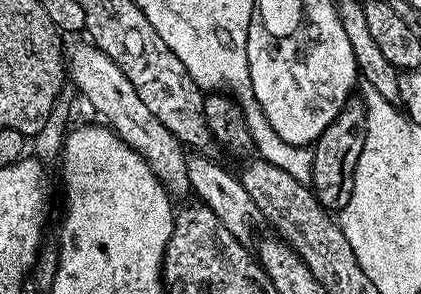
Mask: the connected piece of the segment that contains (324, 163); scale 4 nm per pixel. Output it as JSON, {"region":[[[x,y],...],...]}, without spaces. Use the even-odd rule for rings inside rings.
{"region":[[[350,98],[345,108],[337,114],[335,121],[323,129],[323,133],[317,138],[312,148],[313,165],[311,168],[311,188],[313,195],[321,203],[325,211],[339,213],[347,205],[353,188],[353,174],[357,168],[359,157],[363,153],[365,133],[367,130],[367,114],[365,107],[357,100]]]}

